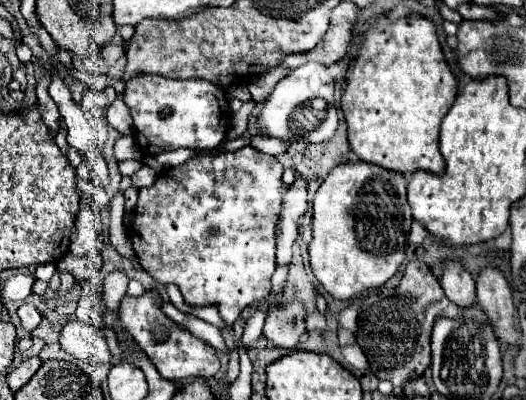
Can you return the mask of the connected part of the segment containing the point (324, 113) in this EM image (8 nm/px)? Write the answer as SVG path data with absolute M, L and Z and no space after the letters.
M306 63L284 77L272 91L270 99L262 103L258 125L270 137L278 137L290 145L310 145L328 141L338 127L338 107L334 97L334 77L326 65Z

